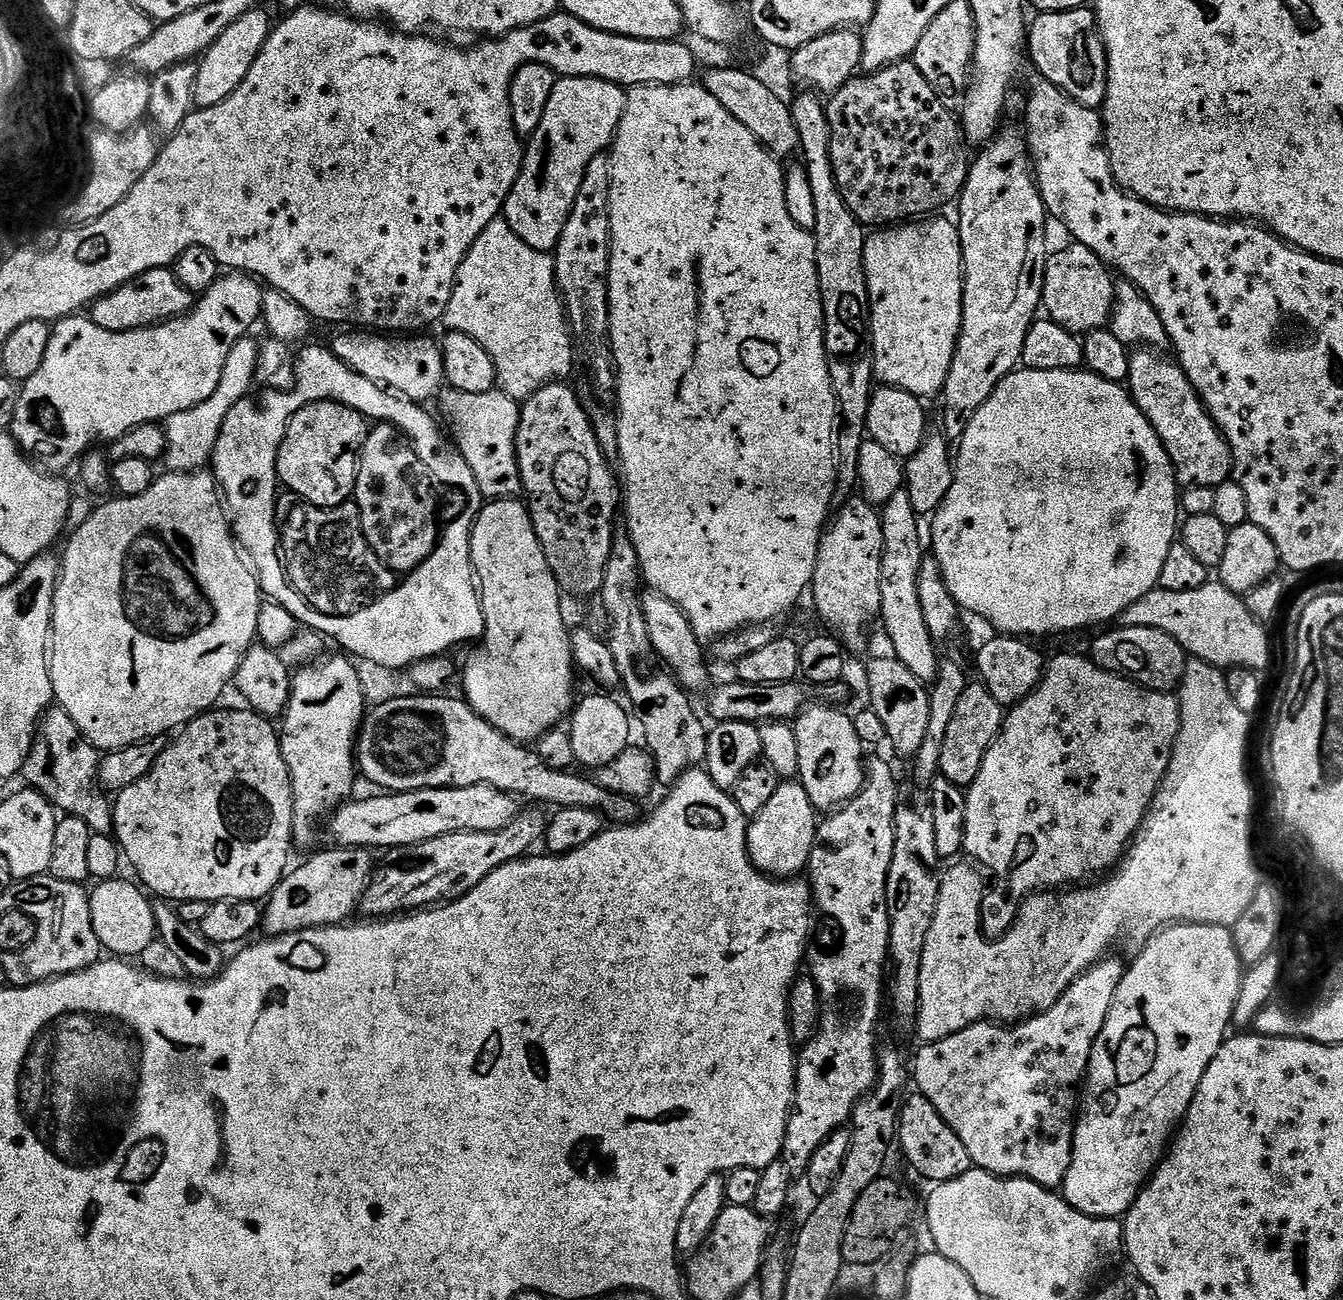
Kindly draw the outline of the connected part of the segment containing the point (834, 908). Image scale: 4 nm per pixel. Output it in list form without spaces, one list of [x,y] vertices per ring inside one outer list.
[[[869,759],[864,773],[864,785],[860,793],[852,800],[849,800],[847,804],[837,808],[827,818],[821,819],[816,830],[816,841],[814,842],[814,850],[810,854],[806,876],[812,886],[815,911],[818,913],[819,919],[820,916],[824,919],[824,925],[821,928],[819,925],[818,931],[811,941],[806,953],[806,964],[807,967],[812,967],[810,969],[810,975],[816,984],[816,989],[820,992],[820,1027],[816,1029],[812,1039],[799,1049],[798,1059],[796,1061],[796,1096],[792,1099],[792,1114],[788,1117],[788,1129],[786,1130],[784,1150],[782,1153],[783,1160],[787,1162],[788,1168],[793,1174],[807,1173],[810,1158],[814,1158],[814,1150],[818,1150],[818,1146],[822,1146],[822,1142],[826,1142],[826,1138],[830,1138],[830,1134],[834,1134],[838,1129],[845,1127],[851,1121],[852,1112],[855,1110],[856,1105],[876,1085],[876,1073],[878,1071],[876,1031],[880,1028],[880,1011],[886,1008],[886,965],[889,963],[890,914],[888,913],[886,886],[888,885],[890,862],[894,854],[894,810],[901,799],[902,793],[900,793],[899,786],[896,785],[895,770],[884,760]]]

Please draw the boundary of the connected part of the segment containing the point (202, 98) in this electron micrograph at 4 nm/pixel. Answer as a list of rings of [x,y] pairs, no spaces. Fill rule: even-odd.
[[[257,10],[242,14],[242,18],[234,22],[234,26],[226,26],[226,30],[218,34],[216,41],[205,50],[196,64],[192,99],[197,109],[218,106],[218,102],[226,102],[226,98],[230,98],[230,94],[234,94],[234,90],[242,86],[246,74],[250,74],[250,66],[254,66],[254,58],[258,58],[273,27],[274,20],[271,20],[264,10]]]

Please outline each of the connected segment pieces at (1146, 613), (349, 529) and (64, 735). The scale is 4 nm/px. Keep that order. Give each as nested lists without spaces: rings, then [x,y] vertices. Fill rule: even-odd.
[[[1209,582],[1198,586],[1198,590],[1166,590],[1162,587],[1155,587],[1134,606],[1130,606],[1118,617],[1119,627],[1122,628],[1149,628],[1150,630],[1162,630],[1162,634],[1170,634],[1174,642],[1184,647],[1189,657],[1201,660],[1207,664],[1213,664],[1221,670],[1251,669],[1261,670],[1268,664],[1272,656],[1272,648],[1268,645],[1269,629],[1259,624],[1250,614],[1245,597],[1231,592],[1225,584]]]
[[[347,502],[332,509],[314,508],[301,503],[282,524],[282,559],[284,562],[284,579],[314,610],[327,616],[349,616],[351,612],[362,610],[390,594],[398,583],[397,573],[389,570],[384,563],[370,550],[370,542],[362,534],[360,515],[355,503]]]
[[[56,706],[38,725],[36,738],[22,769],[22,780],[28,783],[25,785],[29,789],[42,793],[48,799],[48,803],[61,813],[82,818],[86,826],[90,826],[93,834],[106,836],[114,828],[113,805],[107,795],[95,796],[92,793],[92,784],[94,788],[98,780],[101,759],[101,753],[92,743],[85,740],[74,718],[70,718],[70,714]]]

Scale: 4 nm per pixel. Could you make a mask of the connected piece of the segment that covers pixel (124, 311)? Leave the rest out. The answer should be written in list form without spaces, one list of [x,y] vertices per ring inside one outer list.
[[[155,268],[140,274],[138,278],[124,283],[101,300],[97,300],[90,308],[90,319],[102,330],[111,332],[129,332],[139,328],[149,328],[155,324],[164,324],[175,316],[183,316],[192,309],[193,293],[190,293],[178,282],[173,269]]]

